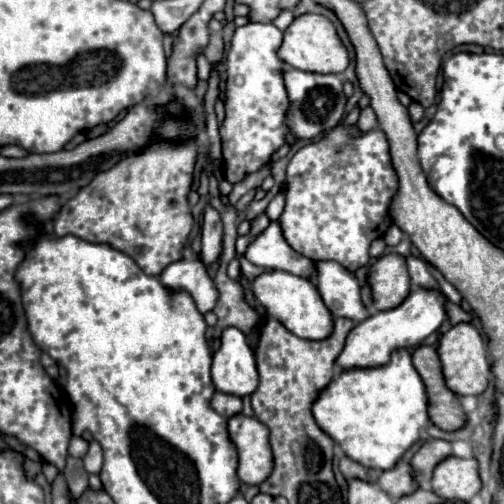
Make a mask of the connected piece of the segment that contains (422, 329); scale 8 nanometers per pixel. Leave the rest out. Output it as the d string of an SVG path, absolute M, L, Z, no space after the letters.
M414 286L404 302L392 310L376 312L366 318L348 334L346 346L338 356L336 364L340 368L370 368L376 364L386 364L388 356L396 348L416 348L422 344L426 336L436 332L440 324L446 320L446 302L448 298L438 288L422 288Z

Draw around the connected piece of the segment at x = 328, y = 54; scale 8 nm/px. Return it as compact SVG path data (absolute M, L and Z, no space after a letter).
M302 14L284 30L282 46L278 48L278 58L298 70L316 74L340 74L348 66L348 52L342 46L332 22L320 14Z

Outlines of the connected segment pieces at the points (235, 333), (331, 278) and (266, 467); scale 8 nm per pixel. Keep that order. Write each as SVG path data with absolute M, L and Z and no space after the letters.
M238 328L222 332L220 350L212 362L212 382L216 390L238 398L252 394L258 386L254 352Z
M334 260L314 262L314 272L316 288L332 316L352 318L356 322L368 316L360 300L360 284L354 272L346 270L342 264Z
M236 414L228 418L228 434L238 452L238 478L244 484L262 484L272 472L268 428L256 418Z

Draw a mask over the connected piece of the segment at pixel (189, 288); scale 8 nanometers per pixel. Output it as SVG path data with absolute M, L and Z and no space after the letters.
M202 260L172 262L162 274L160 282L168 292L188 292L200 314L206 314L216 304L216 288L206 272Z

